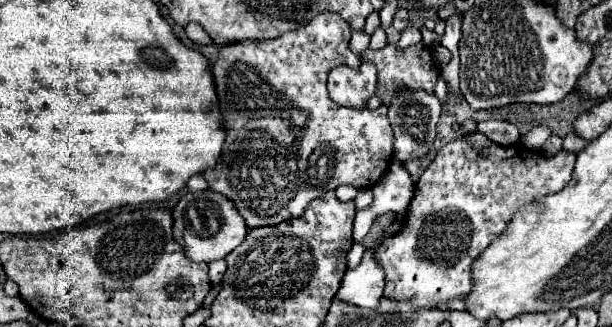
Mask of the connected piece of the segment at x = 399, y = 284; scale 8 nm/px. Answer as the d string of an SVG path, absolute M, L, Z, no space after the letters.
M465 139L447 143L415 185L415 197L399 233L375 251L385 271L383 297L407 301L415 309L449 311L449 301L465 299L473 289L473 261L503 235L523 205L561 191L571 179L575 159L571 151L543 157L523 143L519 153L517 145L473 147Z

